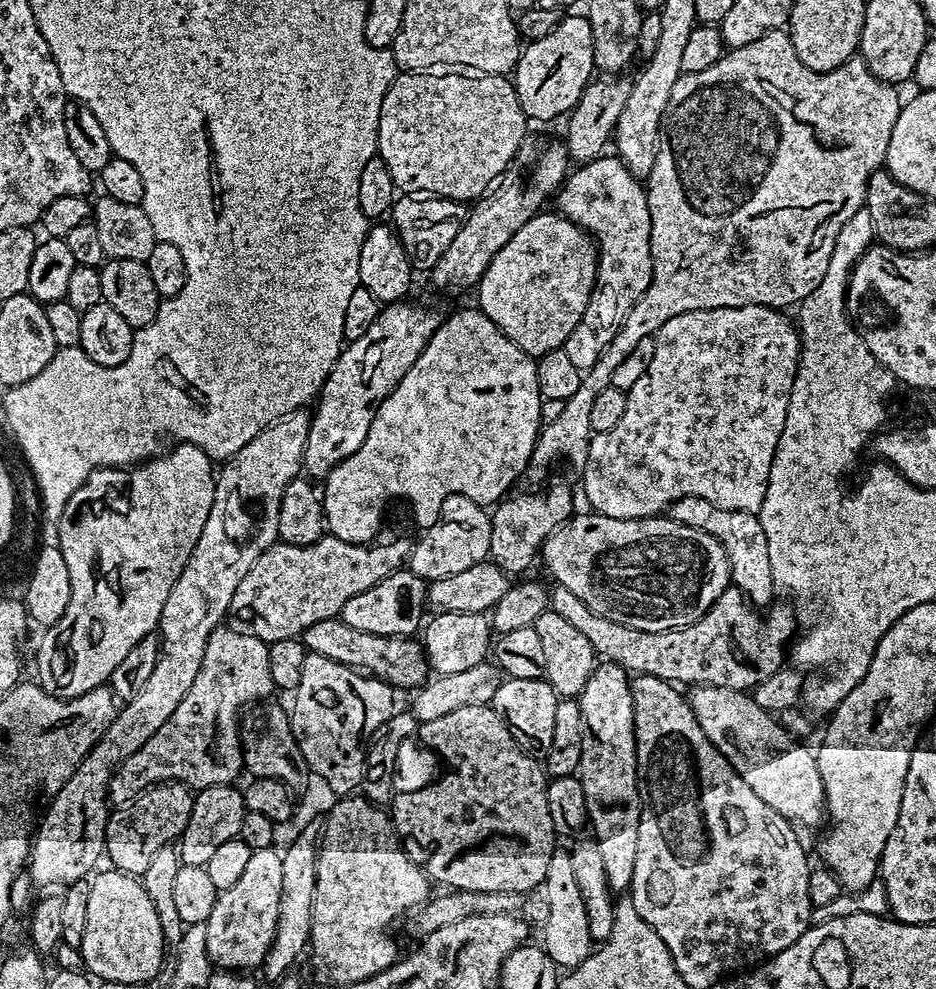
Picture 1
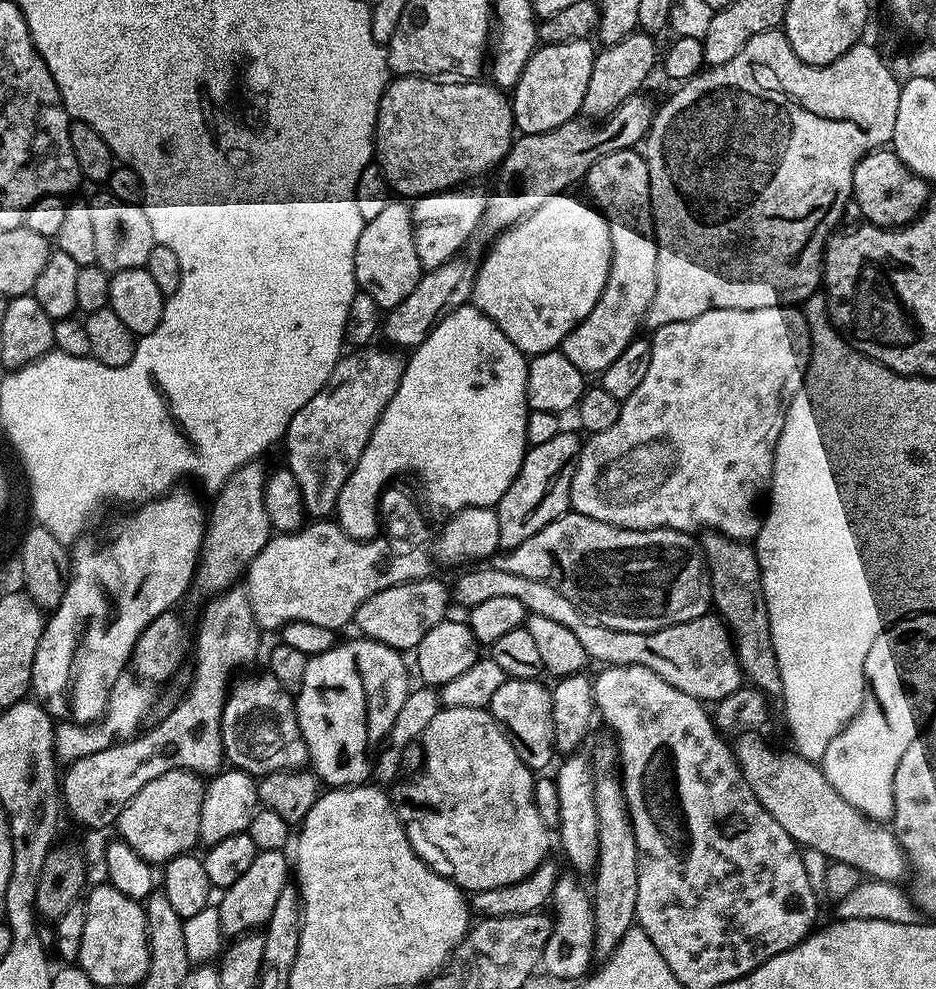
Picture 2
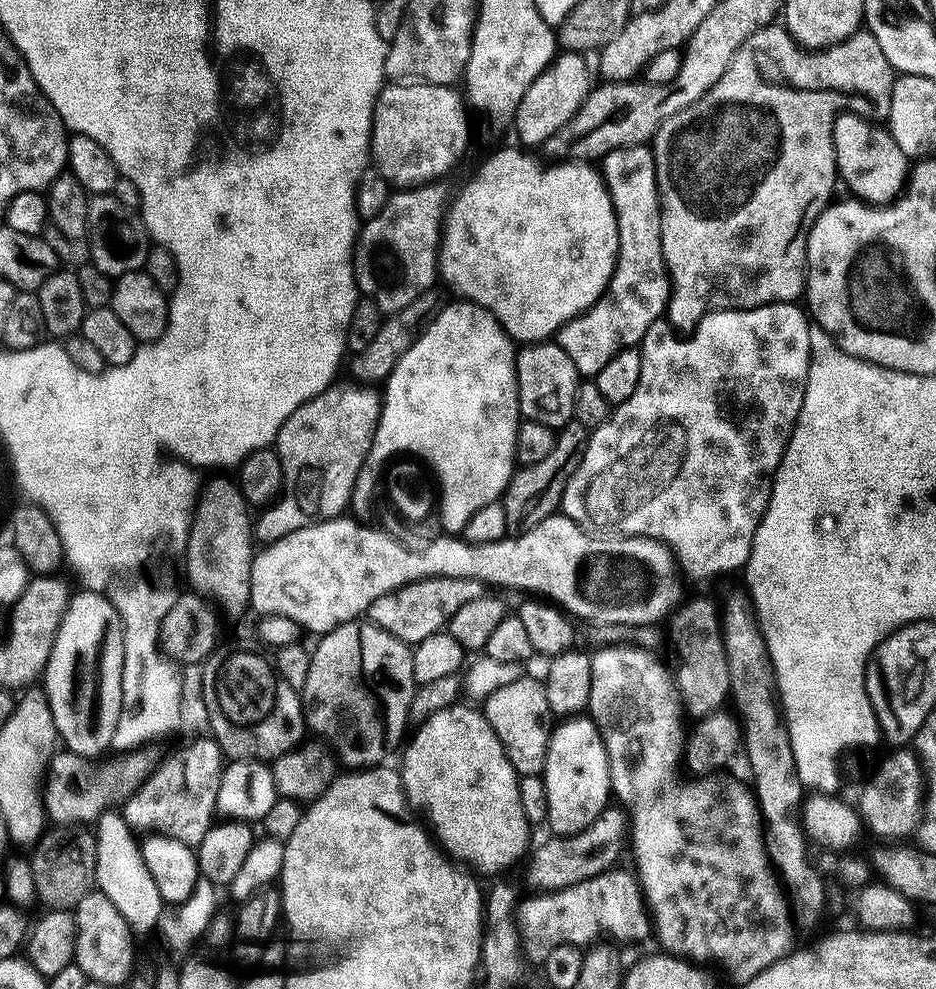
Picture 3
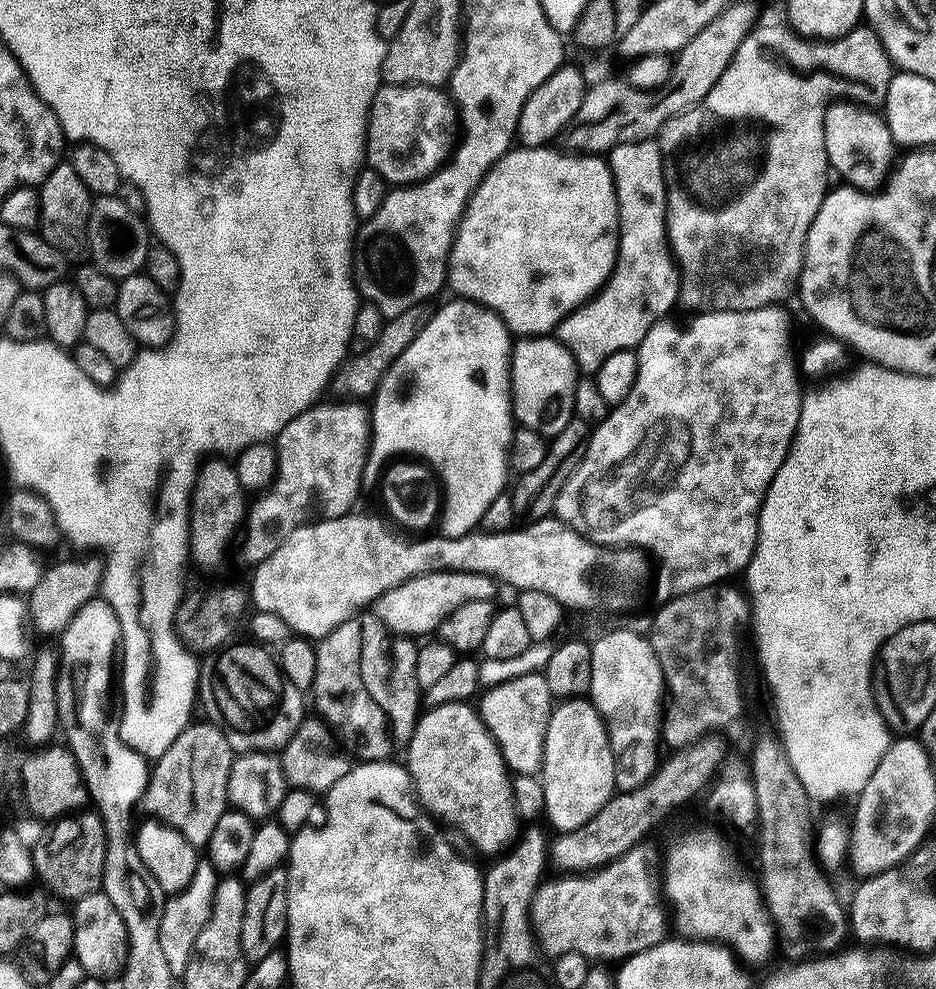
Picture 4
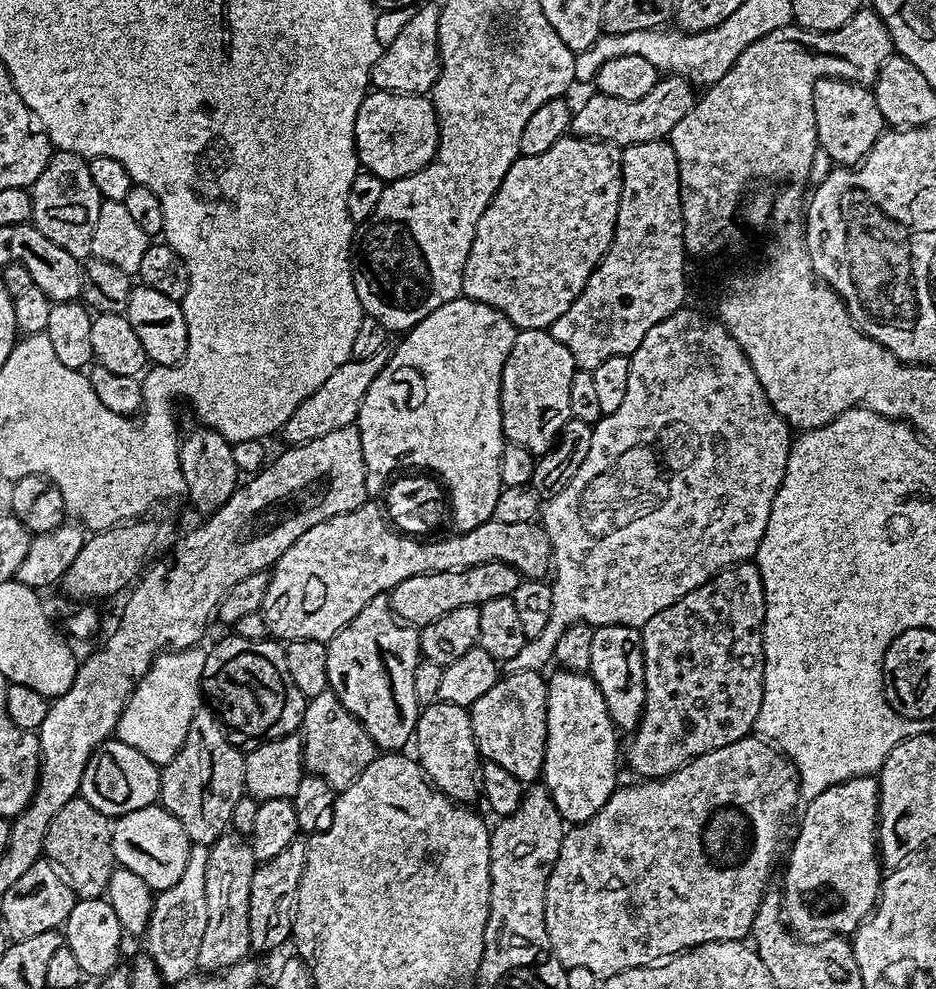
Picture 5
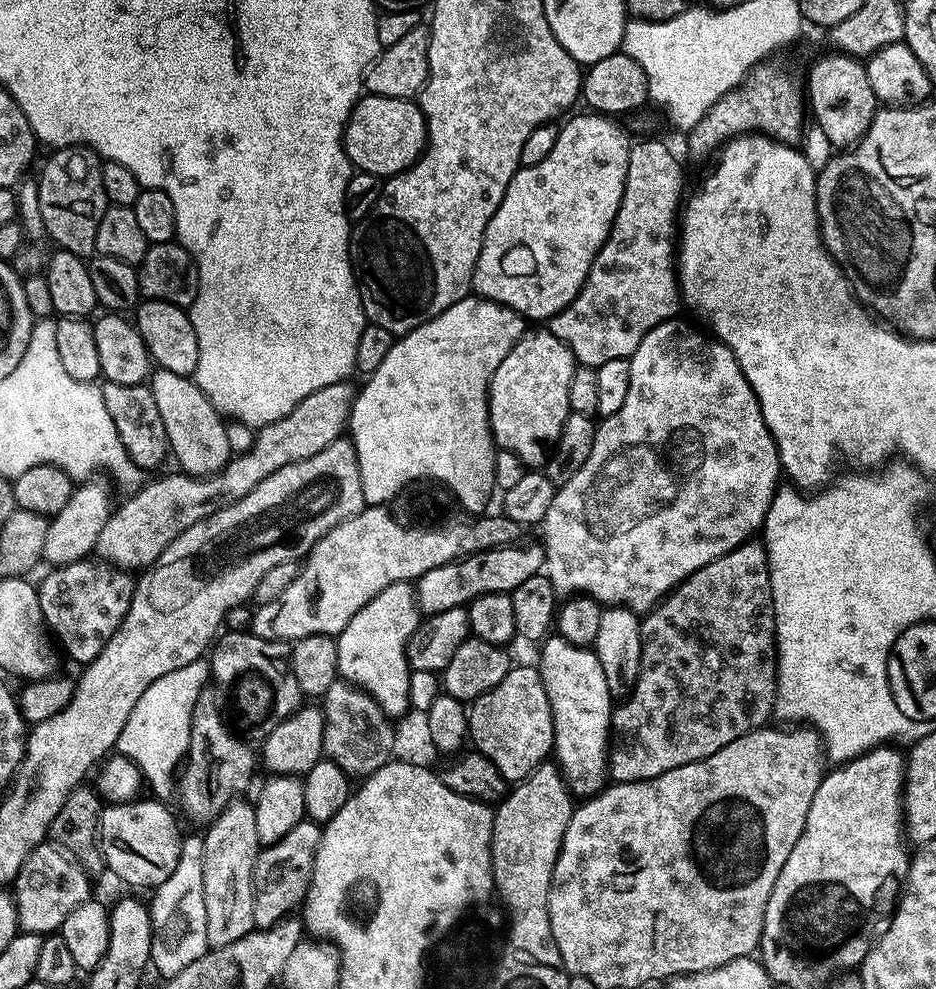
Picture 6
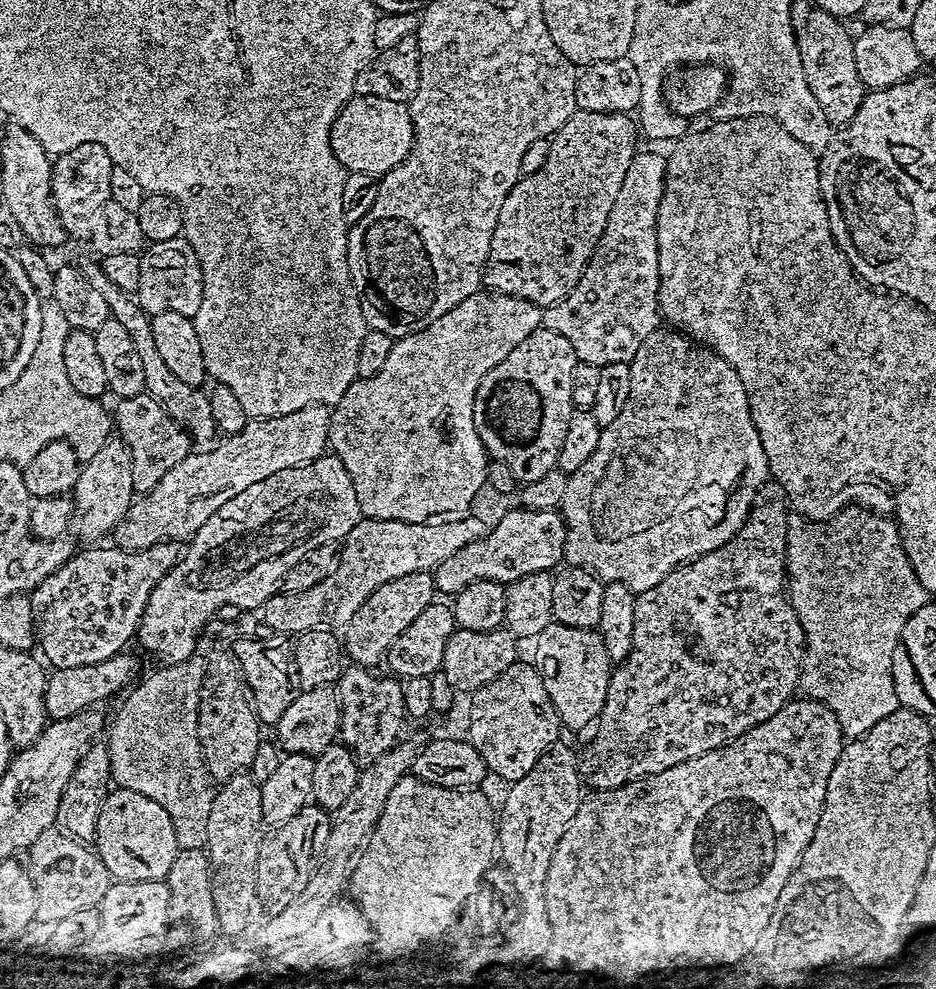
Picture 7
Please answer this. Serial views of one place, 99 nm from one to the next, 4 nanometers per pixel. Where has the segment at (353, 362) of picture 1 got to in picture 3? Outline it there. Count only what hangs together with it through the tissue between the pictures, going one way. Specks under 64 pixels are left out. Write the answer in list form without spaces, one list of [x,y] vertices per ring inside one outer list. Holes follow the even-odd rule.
[[[364,382],[340,383],[329,384],[322,394],[298,406],[276,435],[274,451],[282,462],[284,489],[275,506],[265,507],[264,513],[255,517],[254,536],[261,545],[273,544],[294,530],[343,517],[352,503],[358,470],[368,457],[380,421],[382,396]]]

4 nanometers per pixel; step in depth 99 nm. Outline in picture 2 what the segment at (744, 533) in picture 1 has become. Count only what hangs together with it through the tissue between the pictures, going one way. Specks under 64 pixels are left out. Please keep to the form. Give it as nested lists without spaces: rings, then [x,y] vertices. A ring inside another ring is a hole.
[[[709,531],[707,535],[708,537],[702,540],[702,547],[708,558],[708,573],[712,582],[712,602],[715,611],[723,618],[734,637],[736,654],[740,658],[740,667],[744,670],[747,683],[753,688],[759,688],[769,697],[779,697],[781,691],[778,658],[774,654],[774,642],[770,638],[770,618],[766,610],[766,598],[762,588],[762,574],[756,557],[756,549],[751,543],[731,540],[720,532]]]

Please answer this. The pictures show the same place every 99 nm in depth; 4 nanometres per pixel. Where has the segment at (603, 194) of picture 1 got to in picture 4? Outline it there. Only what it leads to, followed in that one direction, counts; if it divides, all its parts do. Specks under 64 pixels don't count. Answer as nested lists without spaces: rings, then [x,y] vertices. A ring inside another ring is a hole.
[[[655,139],[626,142],[622,146],[614,146],[611,152],[607,153],[606,159],[609,168],[612,169],[612,184],[616,188],[616,205],[618,206],[618,218],[620,219],[620,241],[618,242],[618,250],[616,251],[616,264],[612,267],[612,272],[608,276],[604,287],[595,296],[585,300],[579,308],[572,309],[572,313],[564,317],[554,329],[555,339],[564,344],[566,350],[570,350],[577,369],[584,374],[595,374],[602,366],[602,362],[606,362],[606,358],[610,358],[610,354],[618,354],[619,352],[627,352],[639,348],[642,338],[646,338],[646,334],[650,334],[650,326],[654,326],[659,320],[665,319],[671,313],[668,311],[675,304],[678,304],[680,300],[680,270],[676,257],[672,254],[672,246],[668,241],[668,182],[666,171],[664,172],[666,157],[662,154],[659,143]]]

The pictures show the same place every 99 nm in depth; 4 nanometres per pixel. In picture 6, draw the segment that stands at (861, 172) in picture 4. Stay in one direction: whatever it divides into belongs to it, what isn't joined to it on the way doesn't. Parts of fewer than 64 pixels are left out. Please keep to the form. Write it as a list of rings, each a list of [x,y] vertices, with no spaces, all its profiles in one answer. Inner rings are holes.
[[[828,50],[808,68],[806,104],[815,127],[830,138],[833,149],[847,150],[857,144],[866,134],[870,122],[876,117],[878,101],[874,90],[870,90],[870,78],[866,78],[864,64],[846,52]]]

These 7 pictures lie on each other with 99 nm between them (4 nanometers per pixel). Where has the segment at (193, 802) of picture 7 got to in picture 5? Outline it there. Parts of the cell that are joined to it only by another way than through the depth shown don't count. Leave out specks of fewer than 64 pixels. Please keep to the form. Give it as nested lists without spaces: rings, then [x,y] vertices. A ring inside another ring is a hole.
[[[197,646],[185,648],[183,650],[168,650],[157,655],[152,662],[147,674],[142,679],[136,681],[136,687],[124,706],[124,713],[120,715],[118,725],[118,737],[128,748],[136,748],[146,758],[150,758],[152,763],[163,766],[171,762],[174,754],[178,754],[180,747],[184,745],[186,730],[194,718],[194,714],[201,707],[202,693],[200,691],[200,679],[204,669],[205,649]]]

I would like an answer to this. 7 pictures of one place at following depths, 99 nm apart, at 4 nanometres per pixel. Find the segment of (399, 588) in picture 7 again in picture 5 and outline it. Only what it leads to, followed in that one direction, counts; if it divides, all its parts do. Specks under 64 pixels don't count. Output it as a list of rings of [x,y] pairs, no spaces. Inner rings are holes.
[[[387,595],[375,596],[347,626],[327,641],[326,674],[328,687],[335,684],[414,684],[414,670],[420,663],[420,634],[411,624],[401,622],[392,611],[392,601]]]

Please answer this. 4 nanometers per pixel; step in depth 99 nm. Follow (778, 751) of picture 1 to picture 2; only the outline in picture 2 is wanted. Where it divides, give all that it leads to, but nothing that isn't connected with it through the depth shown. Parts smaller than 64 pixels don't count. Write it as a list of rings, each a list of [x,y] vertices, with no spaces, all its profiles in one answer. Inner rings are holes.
[[[742,732],[734,740],[736,760],[746,782],[764,809],[790,834],[801,849],[813,848],[829,861],[854,866],[873,881],[903,881],[909,871],[908,856],[887,823],[863,816],[830,786],[823,767],[795,751],[775,752],[756,732]]]

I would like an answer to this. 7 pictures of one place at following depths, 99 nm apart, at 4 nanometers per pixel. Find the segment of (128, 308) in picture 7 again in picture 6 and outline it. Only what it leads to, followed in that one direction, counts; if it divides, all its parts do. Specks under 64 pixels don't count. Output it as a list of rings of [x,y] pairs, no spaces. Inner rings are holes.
[[[156,368],[150,376],[150,387],[154,394],[154,406],[158,406],[158,414],[166,426],[171,455],[174,460],[176,456],[177,462],[180,463],[179,471],[185,476],[212,476],[215,472],[221,472],[234,455],[226,439],[226,420],[212,405],[207,394],[196,385],[195,379],[192,376],[170,374],[170,370],[165,368]]]

